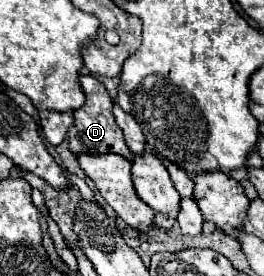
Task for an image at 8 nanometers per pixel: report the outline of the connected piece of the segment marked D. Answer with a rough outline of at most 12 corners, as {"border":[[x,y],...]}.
{"border":[[92,75],[80,77],[86,101],[74,111],[74,155],[134,153],[112,117],[112,99]]}

